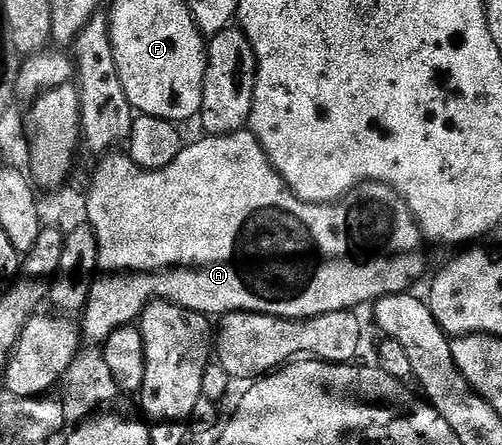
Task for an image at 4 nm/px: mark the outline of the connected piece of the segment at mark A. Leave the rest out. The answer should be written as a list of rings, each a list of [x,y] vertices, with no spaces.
[[[245,128],[236,130],[234,134],[201,136],[198,142],[193,142],[190,146],[189,143],[182,145],[179,156],[175,156],[175,160],[171,160],[165,170],[139,168],[125,152],[106,153],[98,162],[101,163],[89,182],[89,195],[85,198],[85,206],[83,205],[88,225],[95,232],[99,248],[97,275],[79,318],[79,329],[84,341],[89,344],[103,344],[111,332],[121,326],[136,323],[141,317],[141,309],[155,298],[166,298],[168,302],[206,316],[222,316],[236,310],[245,310],[247,313],[269,314],[272,317],[304,319],[336,310],[353,310],[361,302],[374,303],[388,294],[406,293],[412,287],[409,285],[425,270],[427,243],[421,236],[421,229],[417,226],[411,208],[401,199],[401,193],[394,186],[389,186],[386,182],[362,182],[335,202],[305,202],[291,192],[291,188],[282,180],[263,152],[259,140]]]

